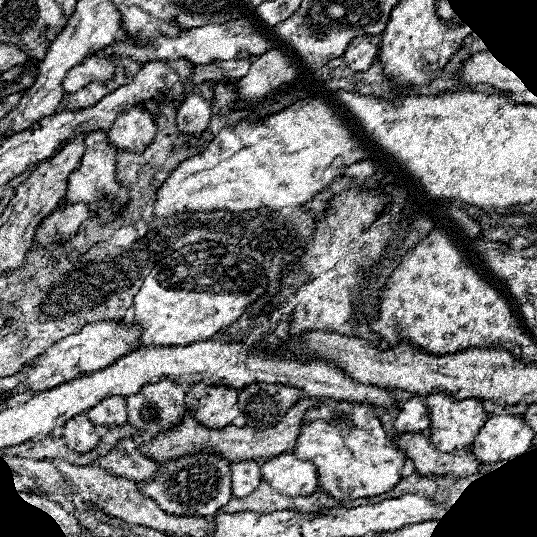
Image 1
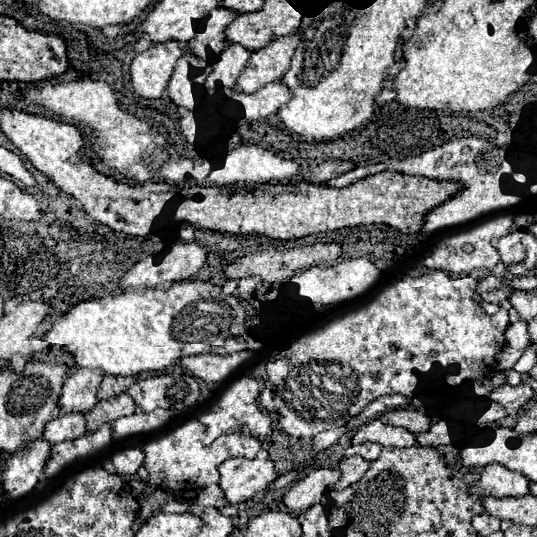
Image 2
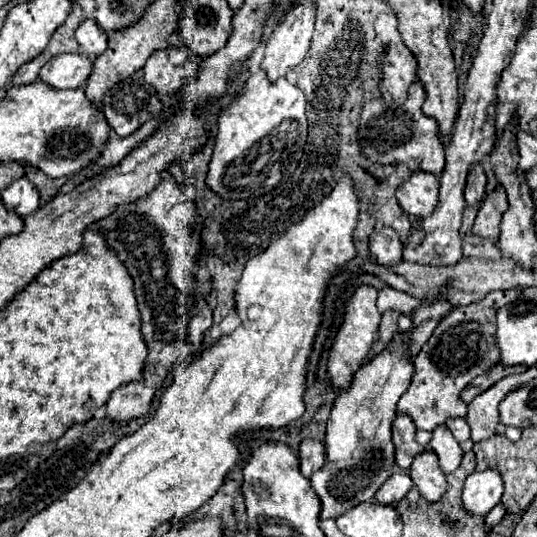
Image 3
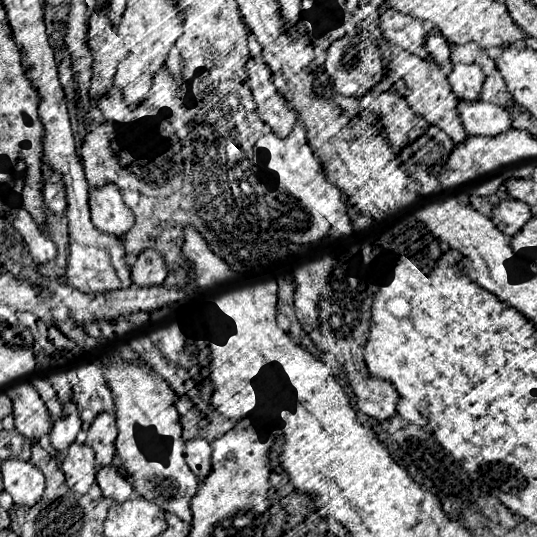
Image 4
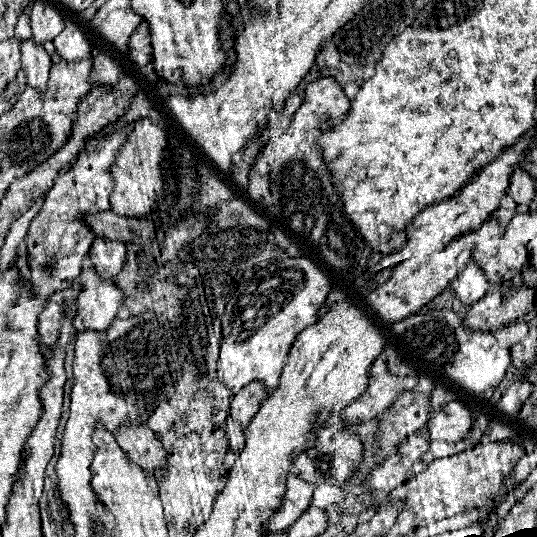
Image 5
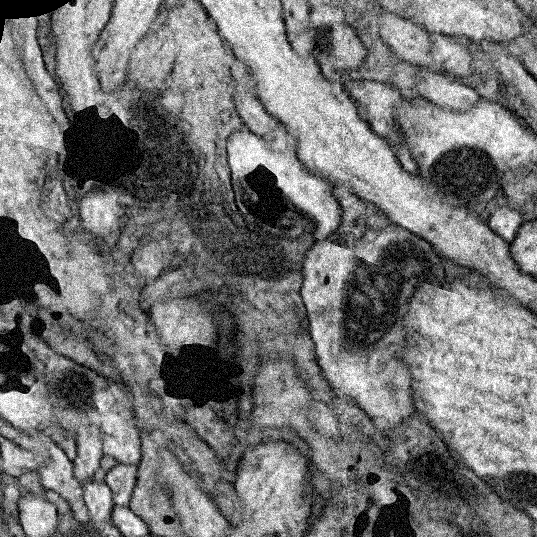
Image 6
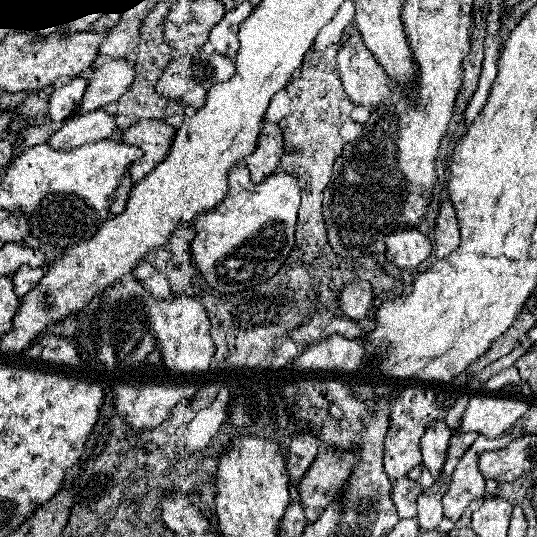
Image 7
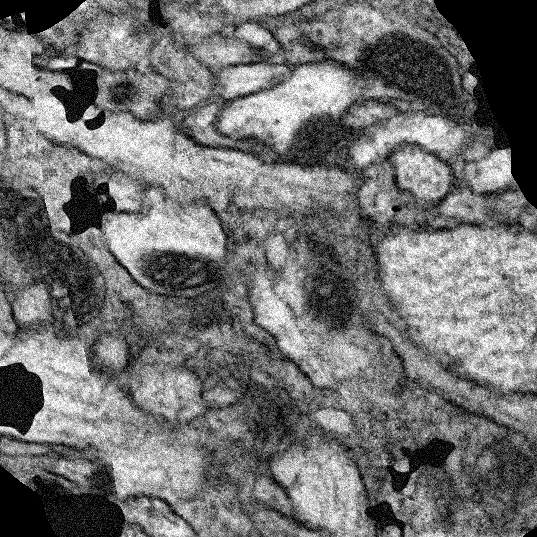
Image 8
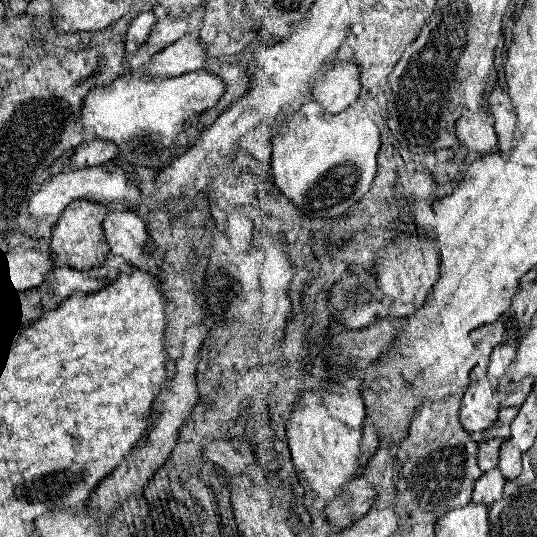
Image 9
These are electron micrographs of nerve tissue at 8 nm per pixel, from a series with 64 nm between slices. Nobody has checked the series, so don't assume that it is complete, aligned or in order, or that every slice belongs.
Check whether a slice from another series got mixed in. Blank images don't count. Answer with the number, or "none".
2

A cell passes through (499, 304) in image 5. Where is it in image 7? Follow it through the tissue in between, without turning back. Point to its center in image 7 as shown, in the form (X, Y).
(15, 227)

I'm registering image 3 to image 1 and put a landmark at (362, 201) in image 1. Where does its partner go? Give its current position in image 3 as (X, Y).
(210, 300)

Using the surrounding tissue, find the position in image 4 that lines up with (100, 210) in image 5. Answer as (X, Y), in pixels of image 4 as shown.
(146, 306)

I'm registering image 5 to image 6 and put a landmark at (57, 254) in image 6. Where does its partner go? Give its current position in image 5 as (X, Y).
(22, 284)

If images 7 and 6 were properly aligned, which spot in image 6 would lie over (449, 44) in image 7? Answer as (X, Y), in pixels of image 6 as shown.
(71, 21)

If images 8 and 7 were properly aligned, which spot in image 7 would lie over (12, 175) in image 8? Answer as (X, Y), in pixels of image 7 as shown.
(354, 117)

